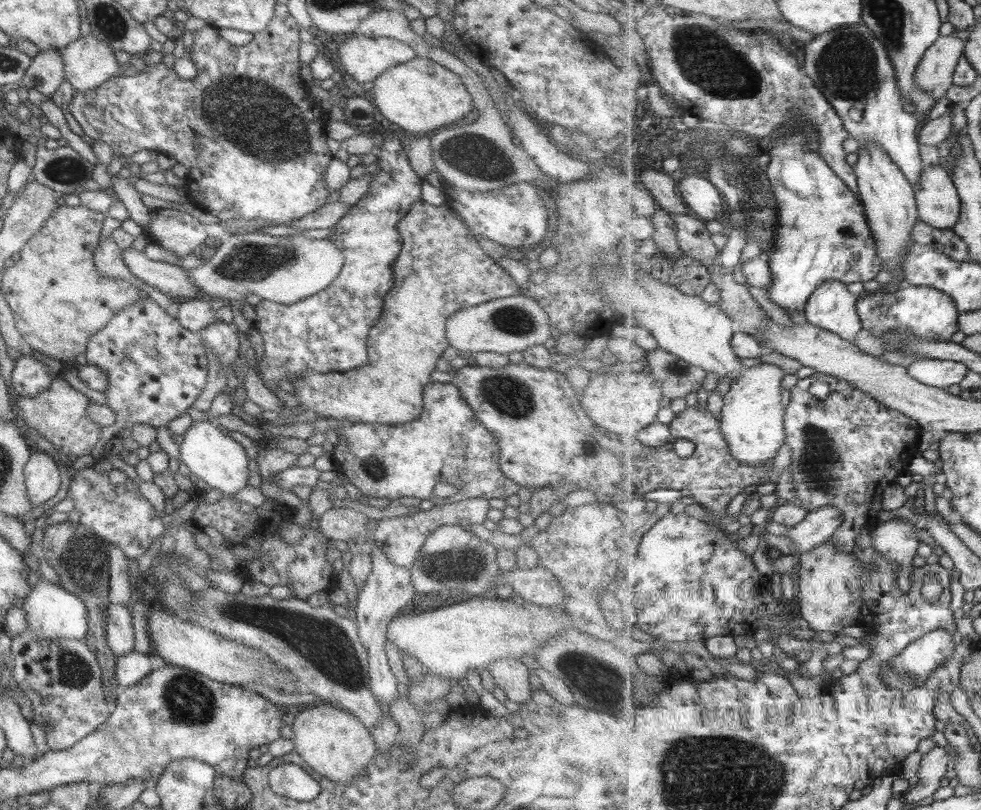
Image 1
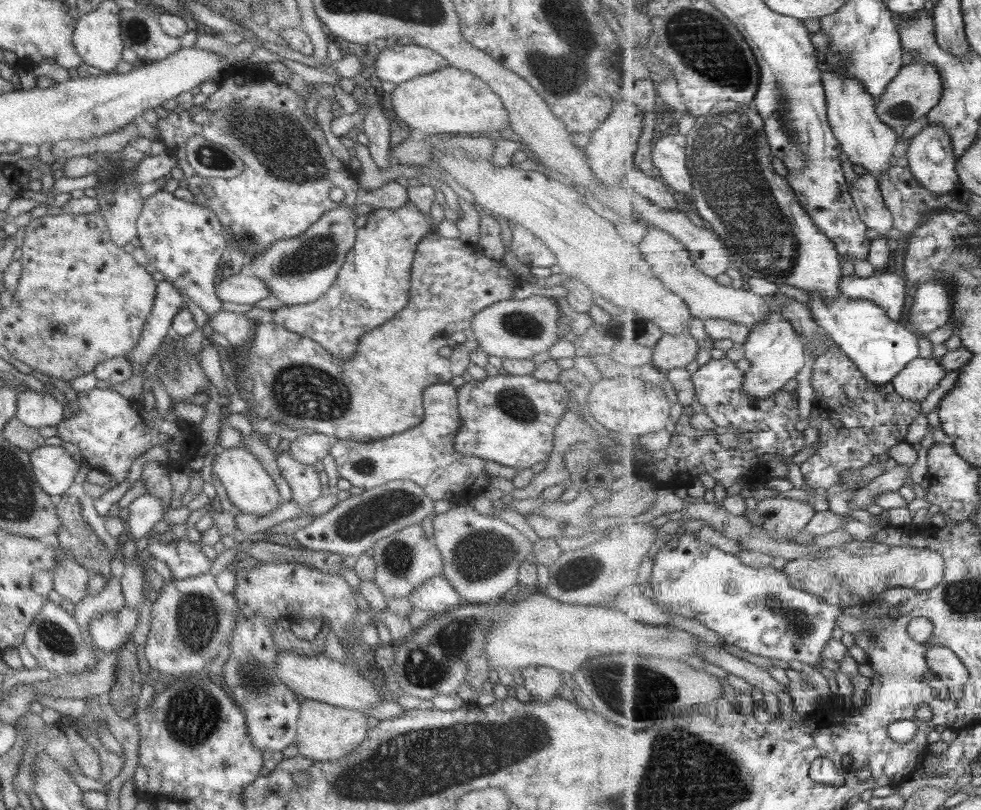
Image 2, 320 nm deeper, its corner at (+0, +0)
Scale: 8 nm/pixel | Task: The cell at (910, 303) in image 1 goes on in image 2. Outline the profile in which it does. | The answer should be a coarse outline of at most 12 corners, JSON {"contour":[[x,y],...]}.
{"contour":[[888,266],[868,278],[843,276],[841,293],[869,300],[897,321],[907,280]]}

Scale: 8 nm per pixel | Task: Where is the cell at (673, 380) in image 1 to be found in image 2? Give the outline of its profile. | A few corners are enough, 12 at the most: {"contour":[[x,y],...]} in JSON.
{"contour":[[664,333],[652,365],[665,372],[697,360],[697,338]]}

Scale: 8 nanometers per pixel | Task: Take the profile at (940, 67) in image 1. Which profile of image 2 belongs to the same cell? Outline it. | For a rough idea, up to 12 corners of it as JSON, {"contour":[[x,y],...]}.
{"contour":[[924,60],[905,65],[876,102],[889,126],[927,116],[944,93]]}

